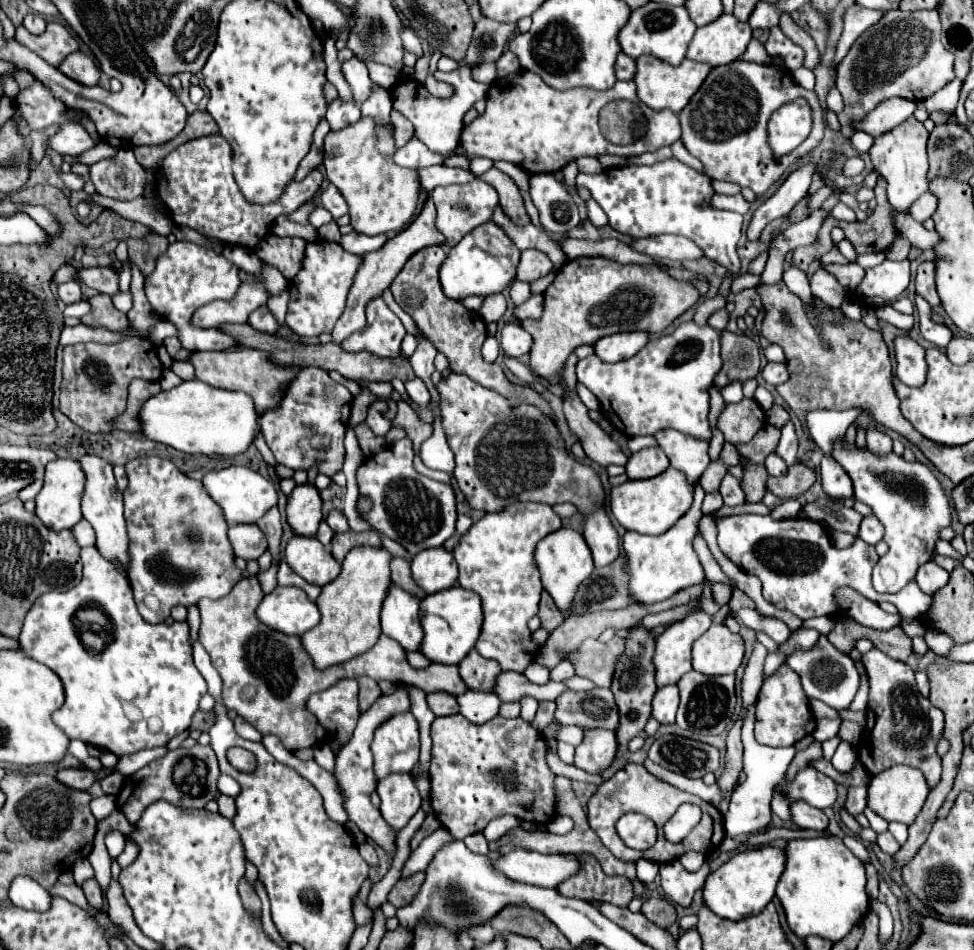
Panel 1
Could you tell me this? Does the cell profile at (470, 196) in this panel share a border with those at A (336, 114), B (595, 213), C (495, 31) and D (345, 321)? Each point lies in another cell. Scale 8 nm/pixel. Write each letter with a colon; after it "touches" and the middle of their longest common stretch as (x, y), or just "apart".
A: apart
B: apart
C: apart
D: touches (435, 220)

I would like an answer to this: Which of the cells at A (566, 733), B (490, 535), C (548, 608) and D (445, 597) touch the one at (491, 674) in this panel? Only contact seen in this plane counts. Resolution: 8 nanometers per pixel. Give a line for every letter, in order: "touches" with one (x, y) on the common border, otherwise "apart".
A: apart
B: touches (489, 659)
C: apart
D: touches (465, 656)

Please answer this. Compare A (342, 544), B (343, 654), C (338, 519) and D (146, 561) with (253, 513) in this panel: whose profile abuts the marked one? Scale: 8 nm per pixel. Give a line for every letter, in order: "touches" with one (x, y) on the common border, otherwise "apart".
A: apart
B: apart
C: apart
D: touches (215, 501)

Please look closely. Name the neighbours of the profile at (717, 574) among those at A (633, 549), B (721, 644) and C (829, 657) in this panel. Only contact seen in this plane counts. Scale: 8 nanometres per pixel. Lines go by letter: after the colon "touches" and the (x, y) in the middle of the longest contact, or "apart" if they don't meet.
A: touches (697, 554)
B: apart
C: apart

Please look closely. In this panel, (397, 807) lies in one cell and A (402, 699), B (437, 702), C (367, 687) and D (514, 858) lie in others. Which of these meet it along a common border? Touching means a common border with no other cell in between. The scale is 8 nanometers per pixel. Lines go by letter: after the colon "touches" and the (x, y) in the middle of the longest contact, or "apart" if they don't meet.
A: touches (386, 821)
B: apart
C: apart
D: apart

